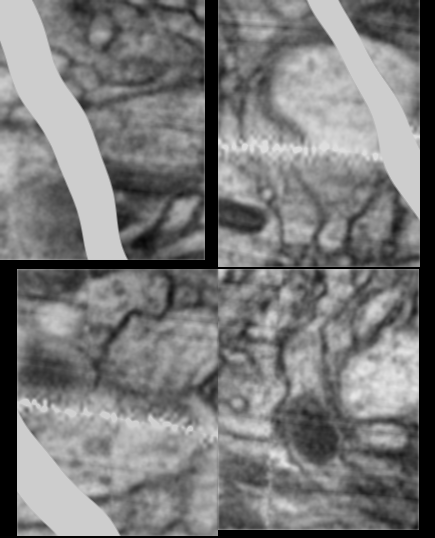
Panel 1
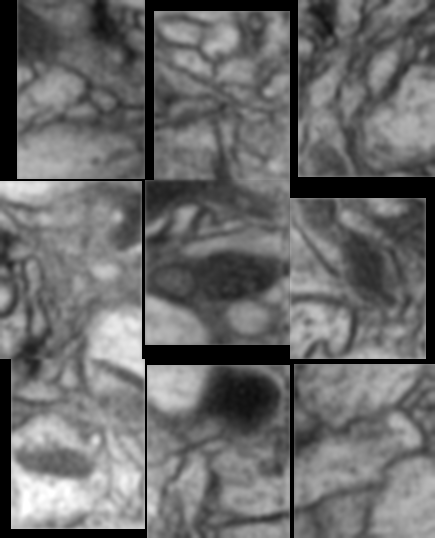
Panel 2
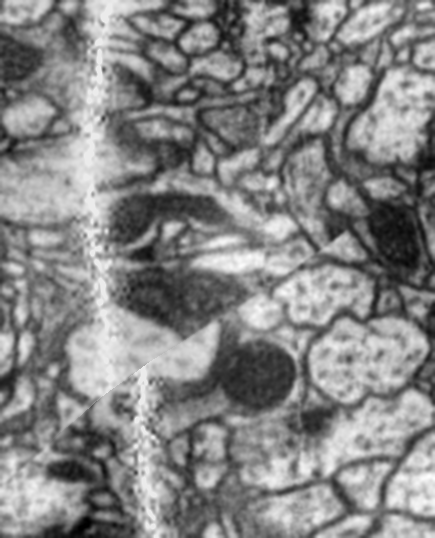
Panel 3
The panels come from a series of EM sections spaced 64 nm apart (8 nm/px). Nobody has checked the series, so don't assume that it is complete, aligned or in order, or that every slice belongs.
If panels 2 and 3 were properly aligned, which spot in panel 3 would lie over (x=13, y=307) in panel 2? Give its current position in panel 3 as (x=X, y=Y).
(x=1, y=326)

